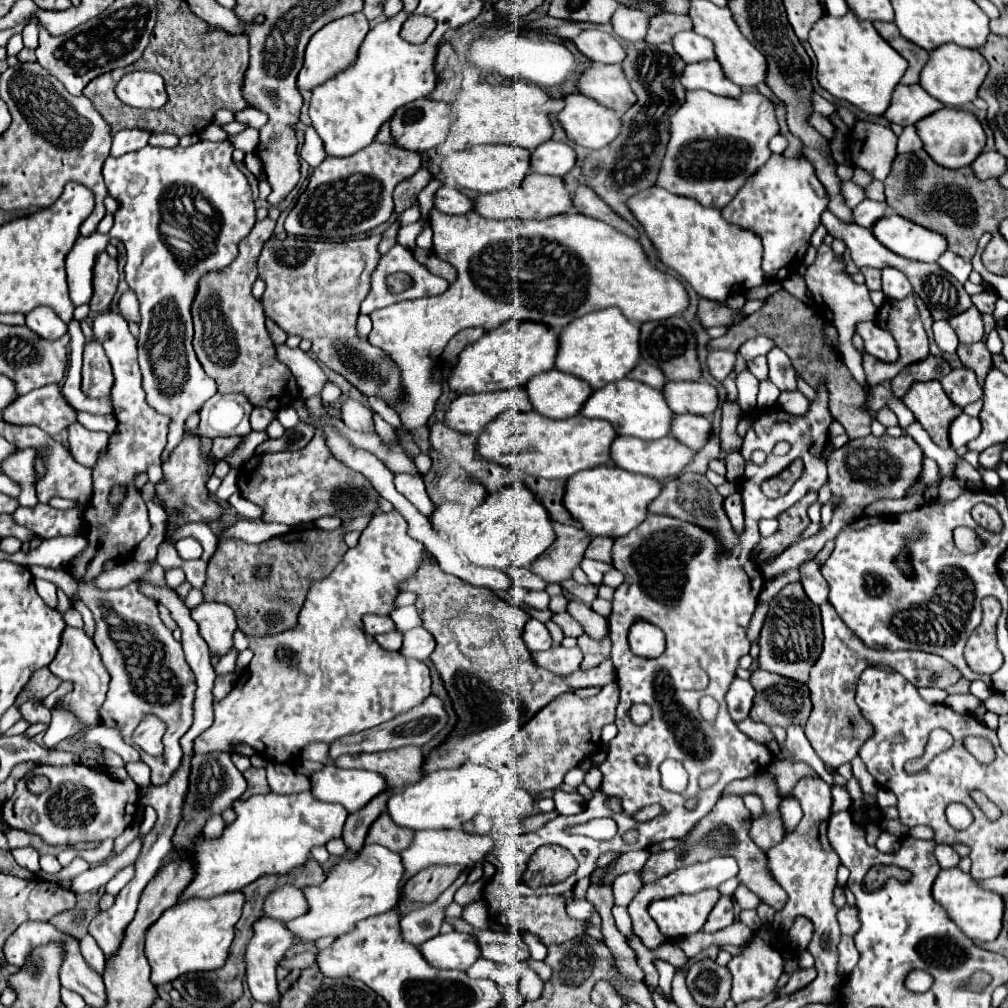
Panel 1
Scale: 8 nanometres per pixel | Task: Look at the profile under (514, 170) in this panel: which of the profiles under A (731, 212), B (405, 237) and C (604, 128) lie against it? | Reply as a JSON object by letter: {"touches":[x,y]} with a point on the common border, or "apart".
{"A":"apart","B":"apart","C":"apart"}

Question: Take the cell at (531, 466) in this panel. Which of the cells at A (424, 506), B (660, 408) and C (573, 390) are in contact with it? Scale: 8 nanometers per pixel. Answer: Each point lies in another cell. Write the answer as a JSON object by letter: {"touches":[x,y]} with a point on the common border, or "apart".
{"A":"apart","B":{"touches":[602,419]},"C":{"touches":[541,414]}}

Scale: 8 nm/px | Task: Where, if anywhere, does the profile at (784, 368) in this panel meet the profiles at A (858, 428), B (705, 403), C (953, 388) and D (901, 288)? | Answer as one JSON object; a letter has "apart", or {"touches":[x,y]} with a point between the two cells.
{"A":{"touches":[789,359]},"B":"apart","C":"apart","D":"apart"}

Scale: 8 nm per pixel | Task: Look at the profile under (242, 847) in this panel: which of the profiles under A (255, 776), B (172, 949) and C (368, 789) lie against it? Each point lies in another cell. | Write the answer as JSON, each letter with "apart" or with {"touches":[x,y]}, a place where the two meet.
{"A":{"touches":[254,795]},"B":{"touches":[211,896]},"C":{"touches":[329,802]}}

